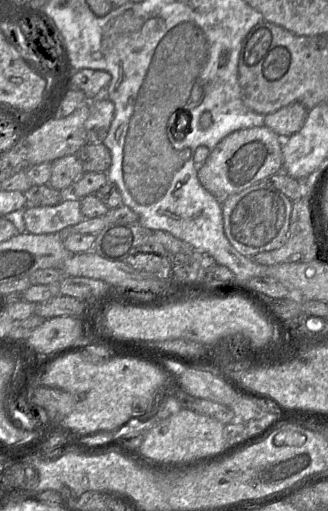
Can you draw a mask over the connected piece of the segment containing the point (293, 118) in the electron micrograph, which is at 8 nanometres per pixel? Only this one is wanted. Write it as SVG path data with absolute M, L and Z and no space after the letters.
M293 103L266 115L264 126L282 139L297 133L303 126L308 110L300 103Z

